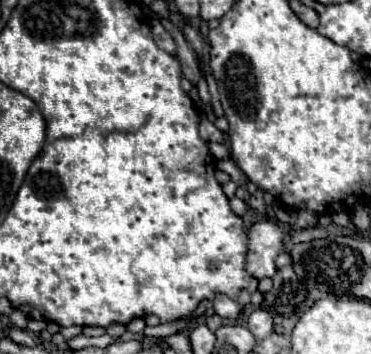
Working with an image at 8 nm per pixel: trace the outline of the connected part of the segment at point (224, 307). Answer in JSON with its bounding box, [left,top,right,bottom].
[214,295,240,319]

